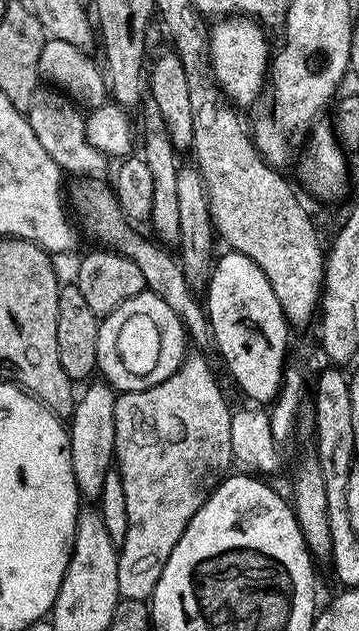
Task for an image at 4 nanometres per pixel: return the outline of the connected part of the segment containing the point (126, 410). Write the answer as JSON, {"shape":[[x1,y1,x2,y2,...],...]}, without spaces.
{"shape":[[194,352,187,353,182,366,168,380,143,390,128,390,119,393,114,399,114,419,116,420,116,440,114,441,114,457,123,471,138,470,149,462,174,461,174,487,167,492,164,487,150,486,146,494,138,486,131,485,126,492,128,504,128,532,120,543,118,550,118,592,122,598,131,598,146,602,156,588,162,575,168,556,172,556,172,548,180,540,180,536,188,528,192,516,201,508,213,491,231,469,230,462,234,455,230,439,230,417,232,407,222,399,206,362]]}

